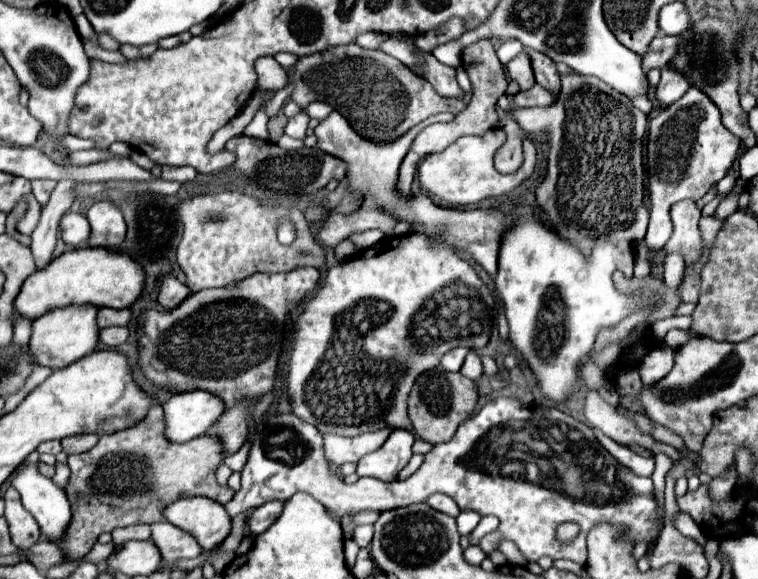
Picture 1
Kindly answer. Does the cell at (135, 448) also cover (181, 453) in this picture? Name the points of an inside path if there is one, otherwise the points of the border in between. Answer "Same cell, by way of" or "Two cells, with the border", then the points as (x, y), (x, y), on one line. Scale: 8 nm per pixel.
Same cell, by way of (175, 464)

